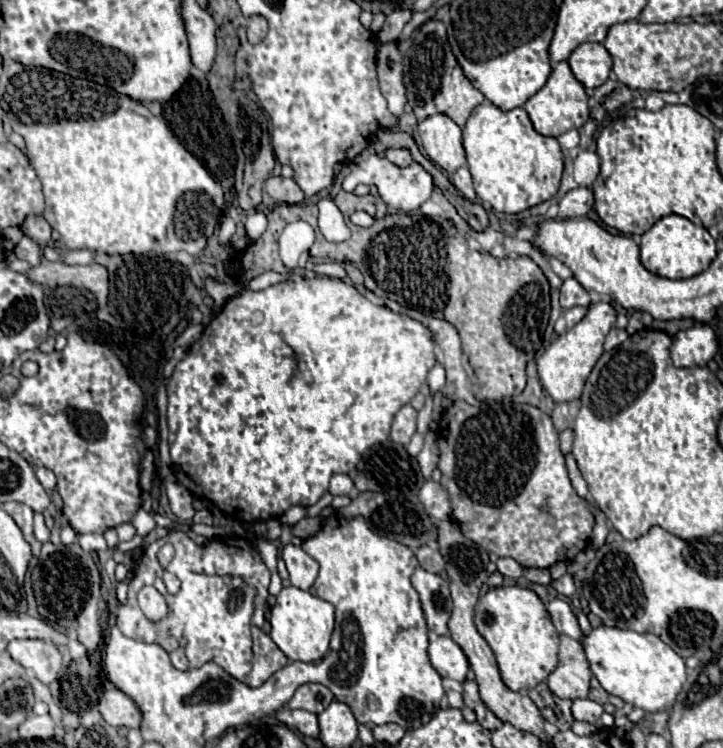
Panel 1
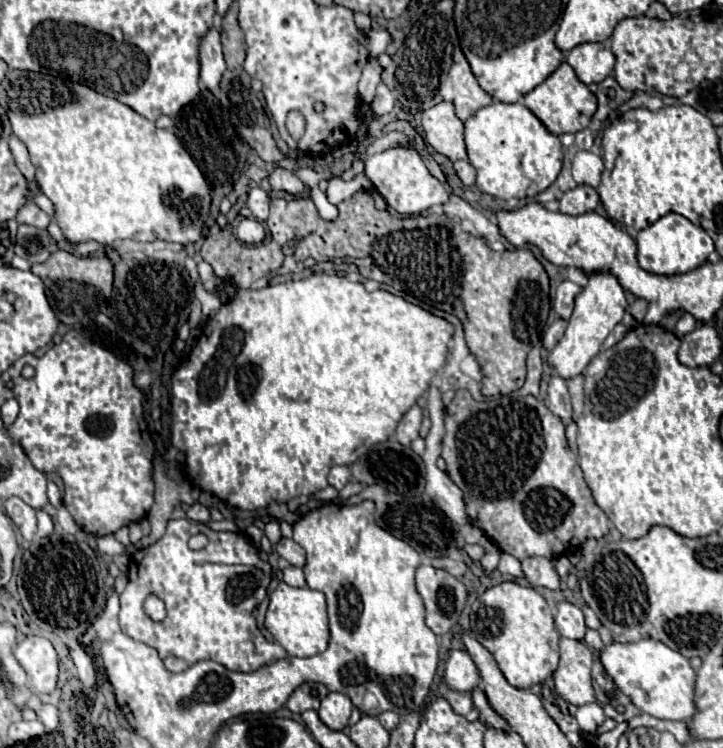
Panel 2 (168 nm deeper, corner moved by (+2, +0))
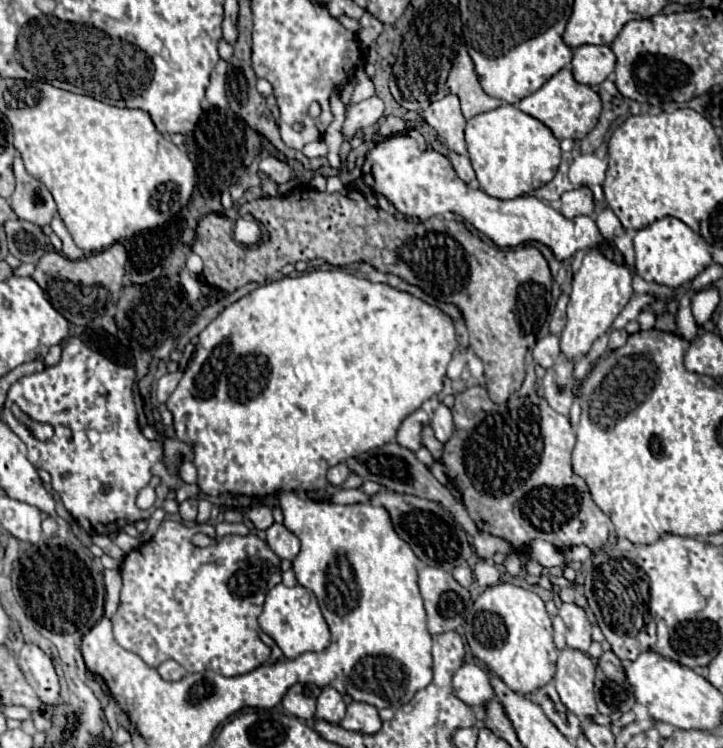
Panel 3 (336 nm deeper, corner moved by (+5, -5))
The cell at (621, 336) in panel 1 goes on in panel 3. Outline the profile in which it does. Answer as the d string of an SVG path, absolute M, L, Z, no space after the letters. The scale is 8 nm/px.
M613 329L613 331L609 333L609 349L621 347L621 345L627 341L627 337L629 337L629 333L627 333L625 329Z

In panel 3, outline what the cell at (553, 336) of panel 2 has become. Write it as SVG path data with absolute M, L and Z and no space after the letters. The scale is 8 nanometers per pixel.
M547 335L537 341L537 345L533 349L533 359L541 367L549 369L557 357L559 357L559 337L557 335Z

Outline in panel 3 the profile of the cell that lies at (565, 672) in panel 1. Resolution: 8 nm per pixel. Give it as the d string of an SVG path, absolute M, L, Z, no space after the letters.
M565 647L557 659L557 673L553 677L563 705L579 719L597 715L595 705L595 663L583 651Z

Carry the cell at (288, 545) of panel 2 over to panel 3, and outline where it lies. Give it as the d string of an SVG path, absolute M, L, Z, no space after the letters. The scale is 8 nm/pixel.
M273 523L267 529L267 545L279 559L293 561L299 553L299 539L283 525L277 525L277 523Z

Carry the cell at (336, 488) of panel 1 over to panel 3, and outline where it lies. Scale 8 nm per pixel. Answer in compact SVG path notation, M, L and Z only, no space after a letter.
M339 463L339 465L335 465L335 467L331 467L329 471L327 471L327 481L331 483L331 485L343 485L345 483L345 479L349 477L349 467L345 465L345 463Z

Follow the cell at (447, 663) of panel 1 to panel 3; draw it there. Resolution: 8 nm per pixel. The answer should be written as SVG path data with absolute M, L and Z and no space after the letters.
M465 663L455 671L453 693L467 705L485 705L493 699L489 675L475 663Z

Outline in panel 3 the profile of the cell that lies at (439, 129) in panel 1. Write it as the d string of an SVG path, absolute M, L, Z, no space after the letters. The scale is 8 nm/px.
M447 95L441 101L433 101L425 113L423 119L435 129L437 139L453 153L467 155L465 141L463 141L463 129L465 119L459 109L459 99L455 95Z

